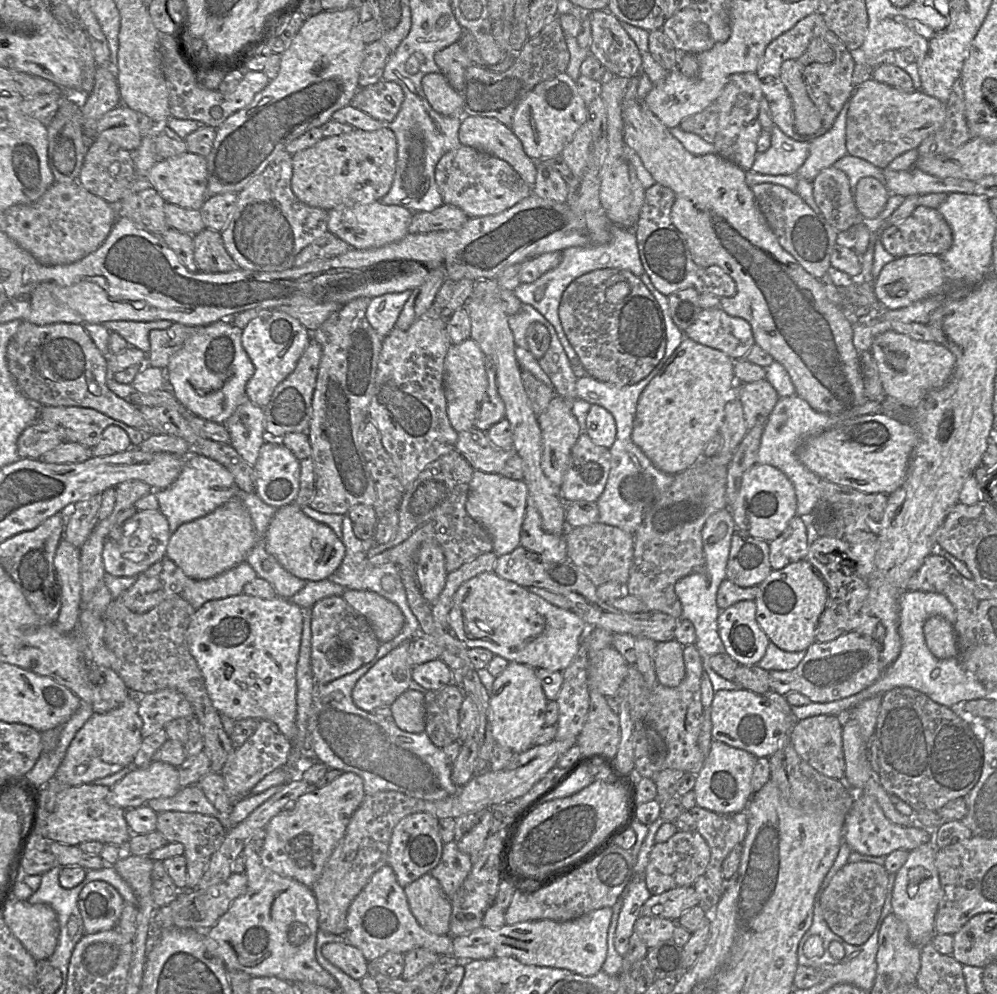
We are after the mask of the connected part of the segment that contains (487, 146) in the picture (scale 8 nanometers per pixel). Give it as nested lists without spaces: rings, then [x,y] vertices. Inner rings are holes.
[[[481,116],[463,117],[459,140],[461,145],[486,152],[506,161],[534,188],[537,176],[537,164],[527,156],[521,141],[511,128],[495,118]]]

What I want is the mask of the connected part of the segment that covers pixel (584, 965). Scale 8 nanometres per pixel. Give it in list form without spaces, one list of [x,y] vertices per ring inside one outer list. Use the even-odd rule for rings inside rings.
[[[604,907],[565,922],[526,921],[505,924],[500,929],[481,926],[468,935],[453,938],[452,955],[459,961],[512,957],[525,965],[567,969],[581,976],[593,976],[602,970],[606,960],[612,914],[612,907]]]

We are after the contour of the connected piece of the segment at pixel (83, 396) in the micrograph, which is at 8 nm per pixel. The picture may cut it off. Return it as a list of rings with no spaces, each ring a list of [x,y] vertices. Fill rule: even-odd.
[[[22,321],[13,339],[17,344],[19,360],[18,377],[15,377],[15,380],[23,394],[39,407],[91,408],[139,430],[143,435],[143,440],[151,435],[161,435],[153,433],[153,429],[145,421],[138,407],[129,400],[119,398],[108,389],[105,383],[107,378],[106,356],[97,349],[83,325],[53,323],[40,326]]]

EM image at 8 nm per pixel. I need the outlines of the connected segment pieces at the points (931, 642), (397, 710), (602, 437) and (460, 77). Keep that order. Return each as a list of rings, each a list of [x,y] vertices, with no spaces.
[[[933,616],[924,624],[924,637],[937,659],[958,657],[959,649],[954,625],[942,616]]]
[[[407,689],[390,706],[396,725],[403,731],[425,731],[425,699],[421,692]]]
[[[591,404],[586,418],[585,432],[594,444],[610,448],[616,437],[616,424],[612,414],[604,407]]]
[[[455,42],[434,55],[434,60],[448,83],[458,92],[464,84],[466,69],[473,63],[460,46]]]

